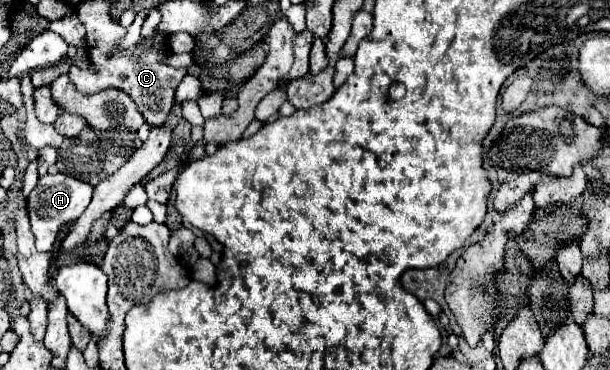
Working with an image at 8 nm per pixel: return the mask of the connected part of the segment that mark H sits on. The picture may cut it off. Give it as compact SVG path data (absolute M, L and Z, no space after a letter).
M55 173L55 175L43 175L39 177L37 187L31 191L31 195L27 197L27 213L29 213L29 221L31 221L31 231L37 239L37 249L39 251L51 251L53 243L57 239L57 233L61 229L61 225L75 221L85 207L91 201L91 193L93 187L85 181L79 181L71 175L63 175L63 173Z

